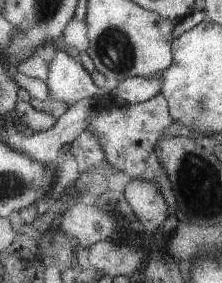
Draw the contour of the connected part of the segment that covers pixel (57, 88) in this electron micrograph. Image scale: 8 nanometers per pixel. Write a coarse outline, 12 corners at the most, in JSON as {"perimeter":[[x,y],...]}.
{"perimeter":[[55,51],[48,89],[69,106],[103,97],[75,55]]}

